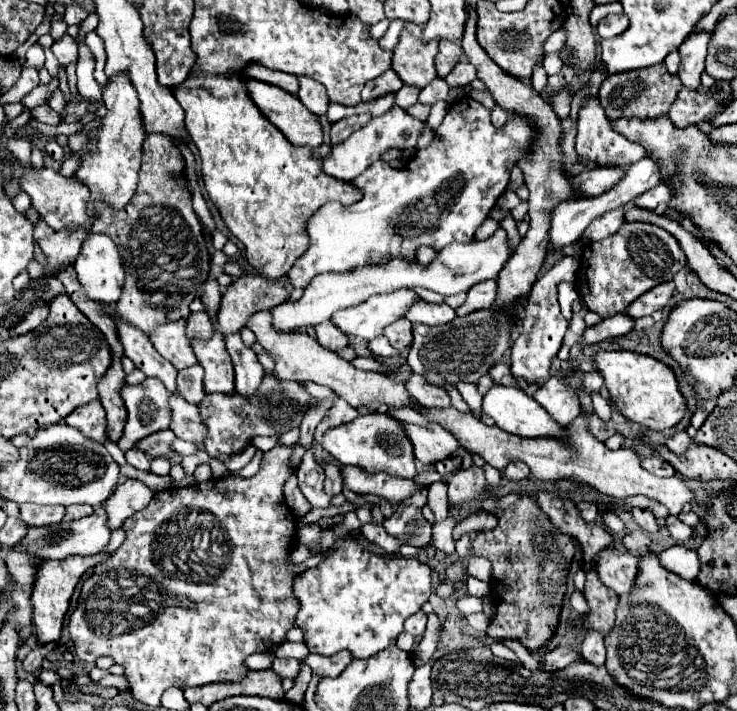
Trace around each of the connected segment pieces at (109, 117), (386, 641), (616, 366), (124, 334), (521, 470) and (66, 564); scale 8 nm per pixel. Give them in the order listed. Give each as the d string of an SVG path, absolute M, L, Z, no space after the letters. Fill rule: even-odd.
M114 75L114 79L108 77L108 83L102 87L102 99L106 105L106 115L102 119L102 127L98 129L98 141L90 141L86 133L76 133L70 135L70 149L72 153L82 153L82 165L74 173L76 179L80 179L84 185L90 187L90 215L94 217L92 211L92 201L96 197L102 197L110 205L124 207L138 183L138 173L142 165L142 141L146 137L146 131L142 127L142 115L138 107L138 93L134 91L134 85L126 75ZM86 149L98 149L98 153L86 153Z
M352 537L344 541L326 561L306 569L294 577L294 595L300 601L300 611L296 615L296 625L304 631L304 643L310 653L334 655L342 649L352 651L354 659L368 659L370 655L396 643L396 637L402 633L404 619L420 611L422 603L430 597L430 567L418 559L392 557L384 559L366 549L362 549Z
M600 351L596 355L596 371L604 375L604 387L618 405L620 413L654 431L668 431L680 423L688 405L680 391L676 373L666 363L634 351Z
M122 321L118 323L118 337L126 349L126 357L130 357L146 377L156 377L166 385L170 393L178 393L176 369L154 351L154 345L150 339L146 339L146 335L142 335L140 329Z
M512 461L512 463L508 463L506 469L504 469L504 477L508 479L508 481L522 481L522 479L526 479L528 475L530 475L530 471L528 471L526 463L522 463L522 461Z
M98 553L92 557L66 557L62 561L46 561L42 565L38 565L40 569L36 571L36 579L34 579L34 587L32 587L32 605L34 605L34 613L32 613L32 621L36 623L36 637L40 643L58 643L60 641L60 629L62 629L62 621L64 615L68 611L70 605L70 597L74 593L74 587L78 585L80 577L84 575L86 569L104 563L110 557L110 553Z

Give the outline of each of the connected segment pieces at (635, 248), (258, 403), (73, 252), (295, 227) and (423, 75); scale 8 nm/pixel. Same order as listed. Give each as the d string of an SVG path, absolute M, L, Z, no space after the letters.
M624 223L612 237L584 247L578 271L578 293L590 311L606 319L622 313L634 299L652 287L672 281L684 265L686 255L674 235L650 223Z
M264 375L262 387L258 389L258 395L252 401L246 401L236 393L206 395L200 403L200 415L208 427L208 439L204 443L204 449L210 457L218 457L216 451L220 455L238 453L256 435L282 435L288 429L300 425L304 411L314 401L316 399L310 397L296 381L278 381L274 379L274 375Z
M90 219L84 227L80 227L72 235L66 233L66 231L58 231L52 237L46 237L46 239L38 241L40 247L42 247L42 251L48 257L46 275L54 275L54 271L58 267L64 267L64 265L76 261L76 257L80 253L80 247L82 247L82 241L86 239L86 235L88 235L88 231L92 227L92 221L94 219Z
M192 73L182 85L174 89L174 97L186 111L186 131L194 139L202 157L202 179L214 205L218 207L226 227L246 245L248 263L268 279L280 279L288 275L294 261L310 245L306 235L306 223L326 203L338 201L352 205L360 199L362 191L352 183L334 179L322 171L322 159L330 155L330 145L318 149L294 147L268 119L264 119L258 107L248 97L240 75L204 75Z
M408 23L406 29L402 29L400 43L394 49L392 69L404 83L426 87L436 77L434 59L440 51L438 43L440 41L436 39L426 43L422 39L422 27Z

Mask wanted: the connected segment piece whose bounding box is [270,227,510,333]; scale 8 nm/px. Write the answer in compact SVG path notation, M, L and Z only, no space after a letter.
M502 227L496 229L496 233L486 241L472 241L472 243L450 243L442 251L438 251L436 259L430 265L420 265L418 259L402 259L394 257L386 265L372 265L370 267L356 267L354 271L344 273L320 273L316 275L308 287L304 289L304 295L298 301L286 301L274 307L272 323L274 329L280 333L292 333L308 329L310 325L318 325L322 321L328 321L330 315L338 309L354 307L358 303L364 303L372 295L390 293L398 289L410 289L410 287L424 287L442 295L456 295L462 291L468 291L472 285L496 279L504 263L508 261L508 235Z

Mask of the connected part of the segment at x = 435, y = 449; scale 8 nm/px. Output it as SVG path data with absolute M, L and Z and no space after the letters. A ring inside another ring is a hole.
M406 423L404 429L414 445L416 459L426 465L448 459L454 451L460 449L460 443L454 439L454 435L450 435L450 431L446 431L438 423L428 423L426 427Z

